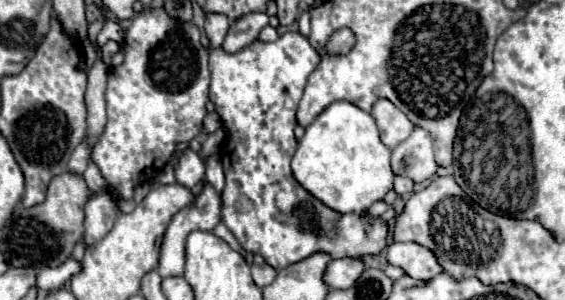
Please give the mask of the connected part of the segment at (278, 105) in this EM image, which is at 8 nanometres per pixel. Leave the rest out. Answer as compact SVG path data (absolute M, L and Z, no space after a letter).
M292 31L284 33L274 43L254 41L250 47L234 55L226 53L224 49L210 49L210 101L216 105L224 129L230 133L222 149L222 163L226 175L226 187L222 191L222 223L236 235L244 251L260 253L266 263L272 265L276 271L282 271L288 265L298 263L316 251L326 251L334 259L376 255L384 249L388 235L388 227L380 219L332 213L332 209L316 201L292 177L290 159L296 151L294 113L306 87L306 79L316 65L318 53L312 49L304 35Z

